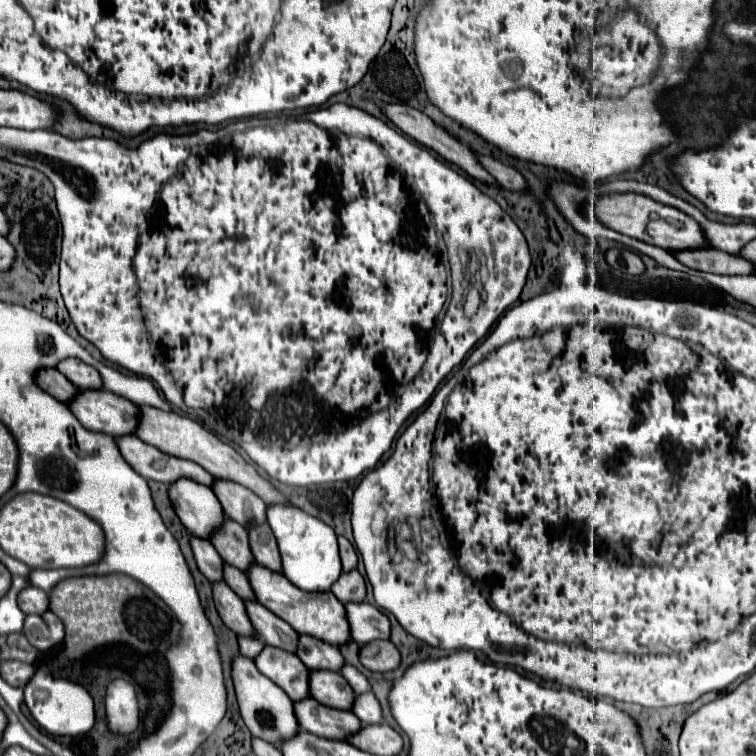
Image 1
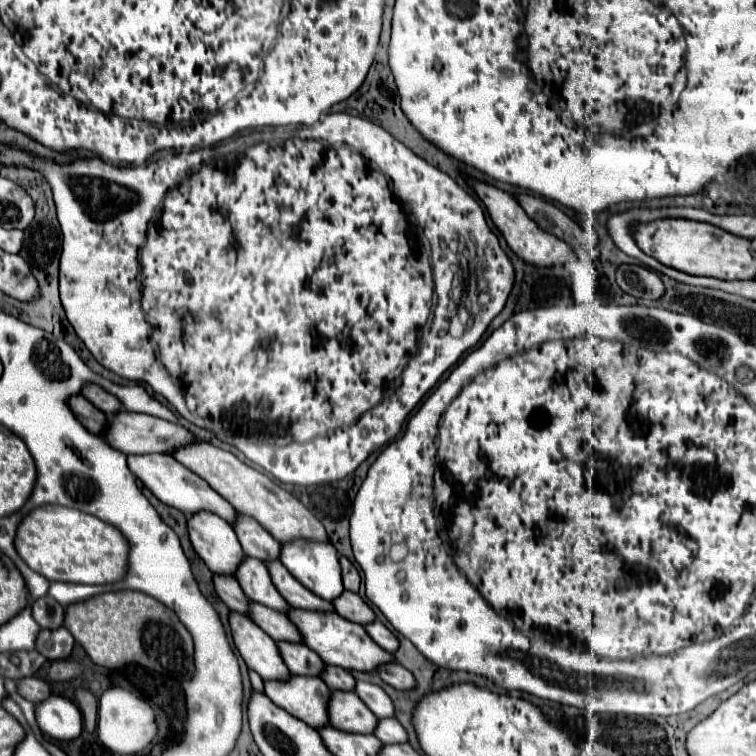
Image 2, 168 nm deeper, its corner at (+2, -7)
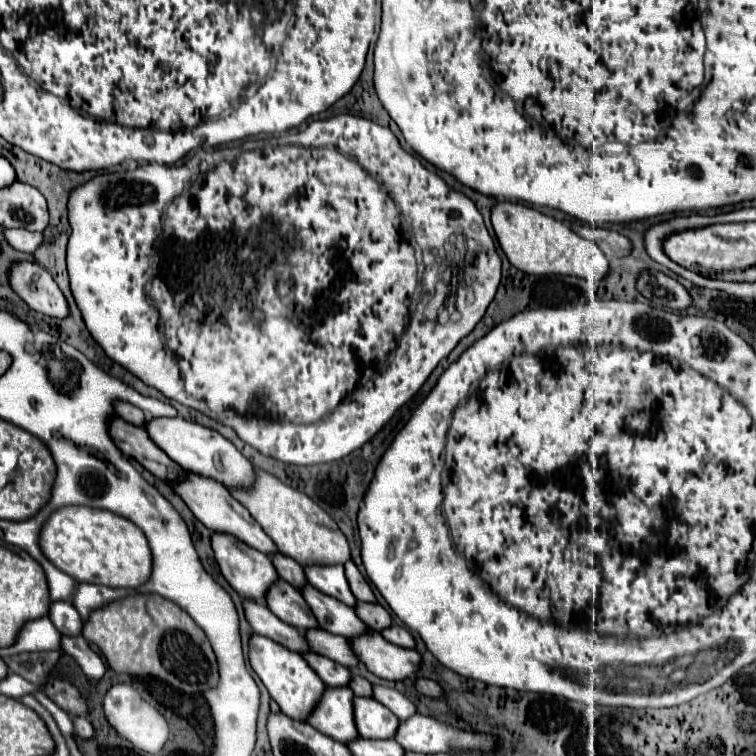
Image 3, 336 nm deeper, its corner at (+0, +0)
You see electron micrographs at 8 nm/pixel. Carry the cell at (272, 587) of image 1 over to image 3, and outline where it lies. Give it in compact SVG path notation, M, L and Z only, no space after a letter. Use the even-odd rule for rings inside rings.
M376 630L374 636L360 636L358 640L350 640L350 648L364 668L384 680L410 678L420 666L420 654L416 650L390 644Z

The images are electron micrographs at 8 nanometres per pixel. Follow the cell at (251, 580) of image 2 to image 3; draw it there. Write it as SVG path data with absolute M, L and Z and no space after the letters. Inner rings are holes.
M278 578L278 584L266 592L266 606L286 624L302 630L302 628L316 628L318 622L304 602L302 594L292 586L286 584L286 580Z

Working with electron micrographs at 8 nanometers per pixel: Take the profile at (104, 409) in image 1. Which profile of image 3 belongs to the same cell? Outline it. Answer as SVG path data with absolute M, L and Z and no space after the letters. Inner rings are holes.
M180 416L174 418L150 418L144 424L148 436L166 452L176 464L182 464L182 468L188 468L192 472L198 472L202 476L210 476L224 484L226 488L232 486L250 486L254 482L254 466L230 444L222 434L194 424L190 420L184 420Z

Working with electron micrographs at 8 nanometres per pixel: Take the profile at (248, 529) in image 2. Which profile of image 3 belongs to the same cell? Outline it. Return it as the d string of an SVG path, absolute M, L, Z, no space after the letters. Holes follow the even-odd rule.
M276 552L274 556L270 556L274 568L278 568L278 576L286 582L290 582L294 588L300 588L306 584L302 566L296 560L290 560L290 556L284 556L282 552Z

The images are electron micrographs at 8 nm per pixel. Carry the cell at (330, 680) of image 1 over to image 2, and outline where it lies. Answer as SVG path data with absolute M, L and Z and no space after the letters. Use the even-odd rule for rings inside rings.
M332 691L332 727L348 733L374 733L378 717L354 691Z

